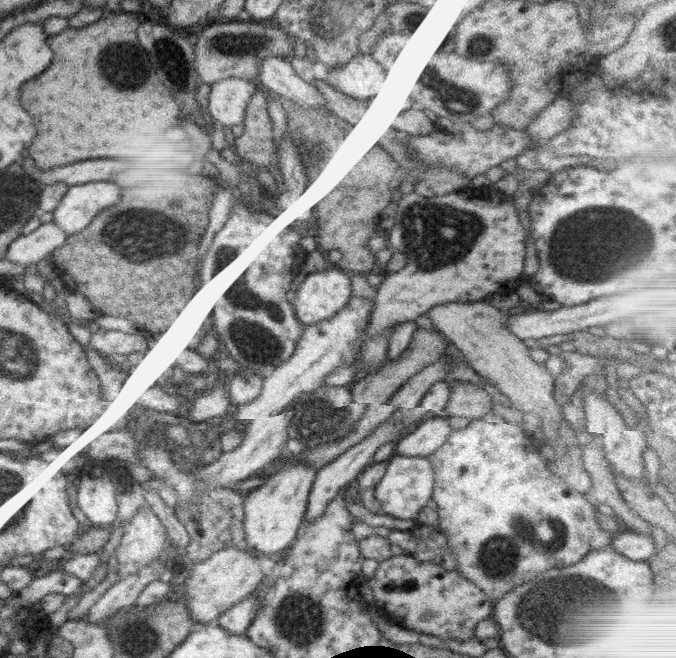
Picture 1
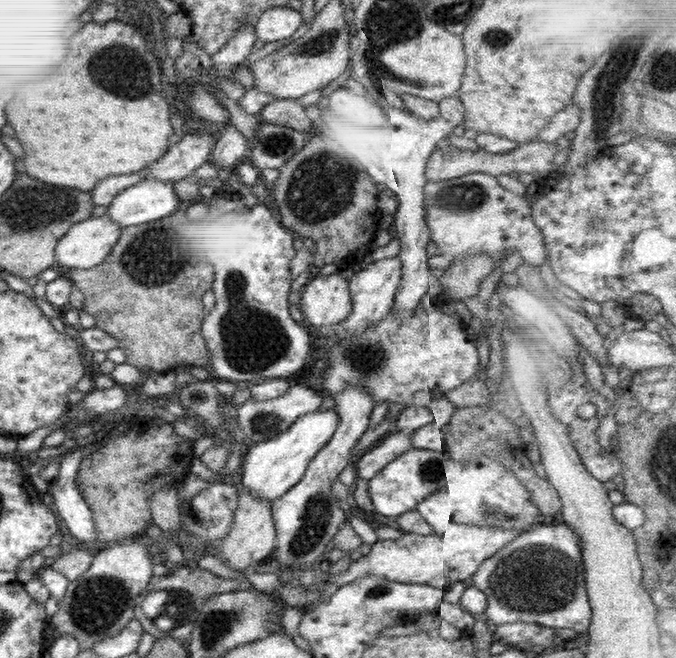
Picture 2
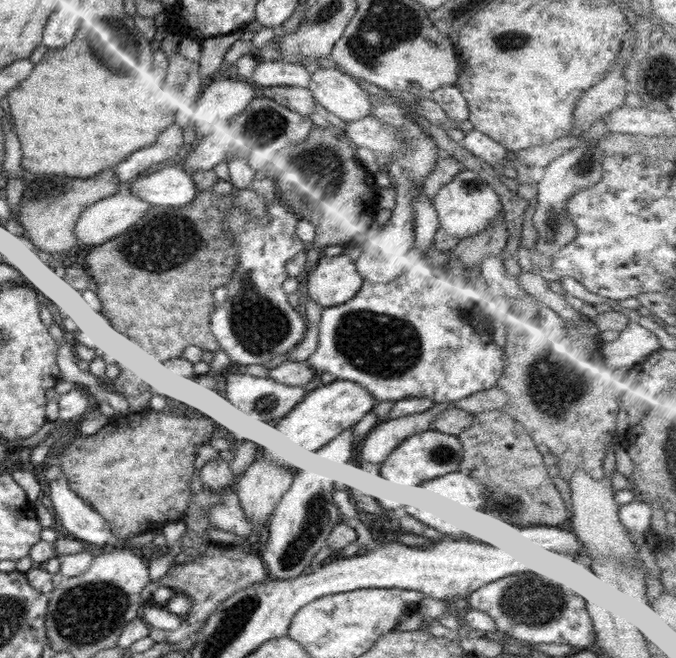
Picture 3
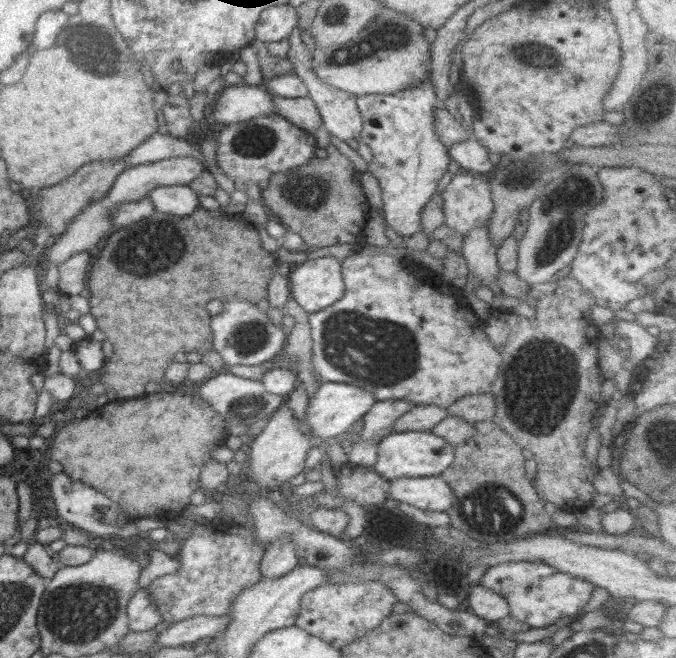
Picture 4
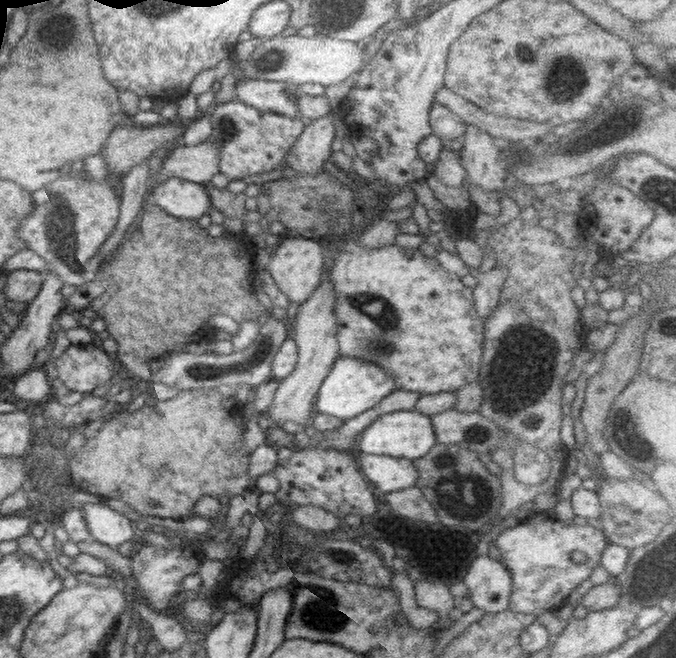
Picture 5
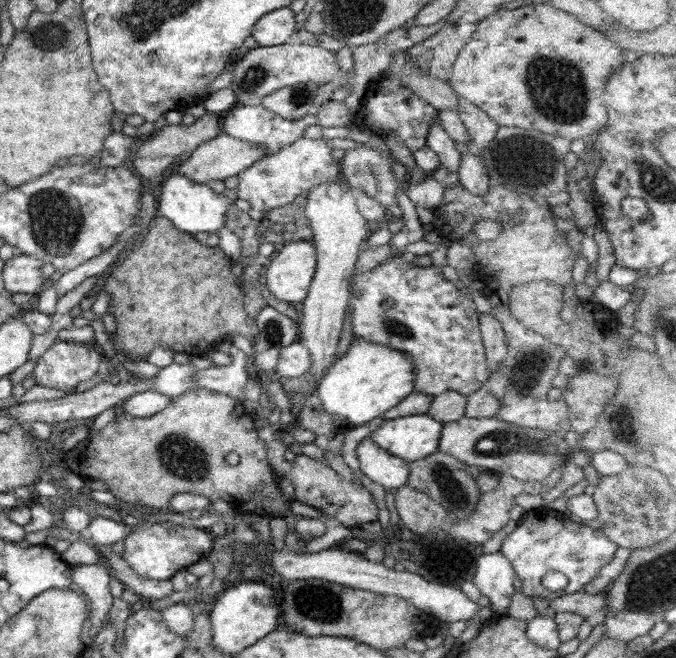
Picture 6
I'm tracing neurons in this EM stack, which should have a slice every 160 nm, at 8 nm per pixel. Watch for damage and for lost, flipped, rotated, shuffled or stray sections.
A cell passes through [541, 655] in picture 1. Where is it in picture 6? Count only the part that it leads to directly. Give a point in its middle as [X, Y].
[544, 541]

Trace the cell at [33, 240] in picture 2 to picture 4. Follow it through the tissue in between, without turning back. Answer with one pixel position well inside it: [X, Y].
[59, 203]

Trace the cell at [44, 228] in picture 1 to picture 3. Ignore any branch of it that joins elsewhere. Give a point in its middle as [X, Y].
[113, 216]

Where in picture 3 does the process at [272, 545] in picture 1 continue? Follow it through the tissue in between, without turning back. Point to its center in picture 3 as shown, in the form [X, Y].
[324, 413]

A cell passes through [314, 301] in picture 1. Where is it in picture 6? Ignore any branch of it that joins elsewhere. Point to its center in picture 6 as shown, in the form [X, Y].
[289, 273]

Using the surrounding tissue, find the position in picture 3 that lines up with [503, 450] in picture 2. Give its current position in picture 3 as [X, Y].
[516, 454]

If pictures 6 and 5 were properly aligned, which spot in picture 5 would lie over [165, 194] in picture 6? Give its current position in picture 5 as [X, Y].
[159, 187]

